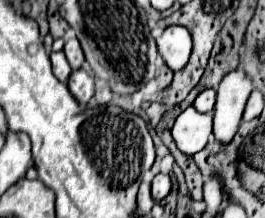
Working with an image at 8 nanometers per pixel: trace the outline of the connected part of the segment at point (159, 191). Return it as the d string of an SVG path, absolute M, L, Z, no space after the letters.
M157 174L153 178L153 186L151 186L153 200L163 200L169 192L171 192L171 176L169 174Z

